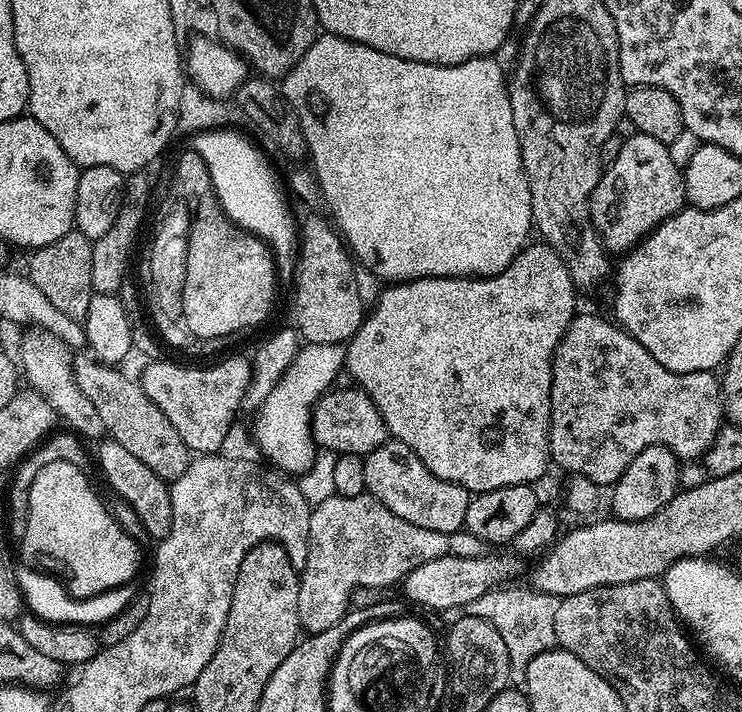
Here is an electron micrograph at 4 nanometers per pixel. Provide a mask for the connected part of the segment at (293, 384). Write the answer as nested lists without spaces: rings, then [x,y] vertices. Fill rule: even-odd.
[[[305,343],[296,353],[294,362],[290,362],[286,374],[282,374],[278,386],[274,386],[266,402],[260,404],[255,413],[256,425],[252,428],[256,444],[265,456],[263,459],[273,469],[292,478],[310,471],[318,453],[316,440],[312,437],[312,408],[335,385],[345,368],[346,348],[342,344]]]

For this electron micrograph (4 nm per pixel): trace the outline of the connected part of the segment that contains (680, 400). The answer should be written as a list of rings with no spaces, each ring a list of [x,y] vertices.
[[[583,314],[573,316],[552,359],[552,389],[550,390],[552,425],[548,431],[548,450],[555,467],[557,464],[558,467],[565,468],[572,476],[585,476],[597,486],[611,486],[619,480],[621,474],[626,470],[626,466],[630,466],[630,462],[634,462],[634,458],[638,458],[638,454],[642,454],[642,450],[646,450],[646,446],[666,446],[681,461],[699,461],[710,450],[714,438],[719,434],[726,420],[721,381],[717,377],[715,380],[715,375],[712,372],[678,373],[666,370],[666,366],[662,366],[662,362],[658,362],[658,358],[651,356],[629,332],[624,331],[619,324],[611,319],[608,320],[603,320],[600,316],[583,316]]]

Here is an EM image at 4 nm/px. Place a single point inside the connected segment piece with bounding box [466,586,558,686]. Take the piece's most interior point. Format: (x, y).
(525, 618)

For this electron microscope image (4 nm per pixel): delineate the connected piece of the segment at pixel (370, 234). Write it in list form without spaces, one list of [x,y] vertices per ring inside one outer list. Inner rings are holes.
[[[331,34],[317,35],[316,41],[302,58],[282,77],[282,91],[298,114],[302,134],[308,143],[311,171],[322,193],[322,199],[332,211],[331,219],[338,229],[349,253],[384,282],[421,280],[424,276],[462,276],[479,278],[496,276],[529,243],[533,235],[532,207],[528,179],[522,166],[518,146],[518,130],[514,130],[514,114],[510,106],[510,84],[506,72],[492,56],[475,56],[465,64],[427,64],[403,60],[394,54],[374,50],[365,44]]]

